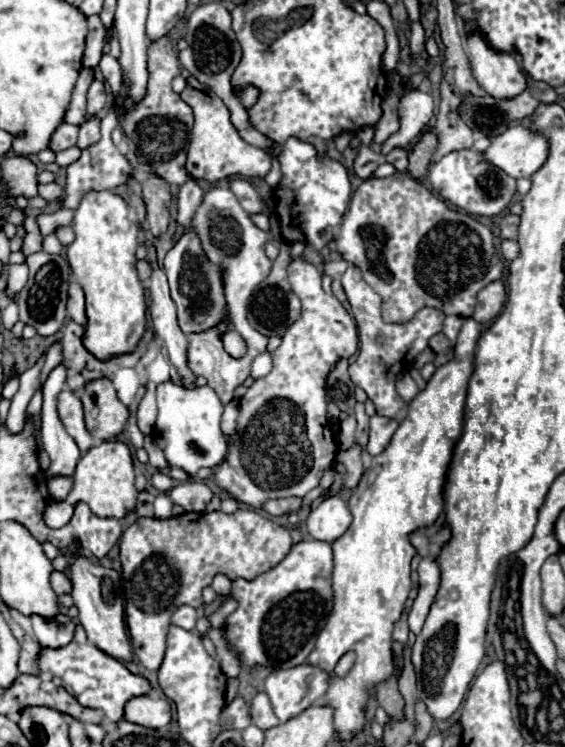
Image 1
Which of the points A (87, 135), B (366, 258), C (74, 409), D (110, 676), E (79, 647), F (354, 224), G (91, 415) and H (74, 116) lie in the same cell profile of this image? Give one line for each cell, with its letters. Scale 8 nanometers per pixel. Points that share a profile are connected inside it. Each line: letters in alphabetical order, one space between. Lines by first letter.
A
B F
C
D E
G
H

